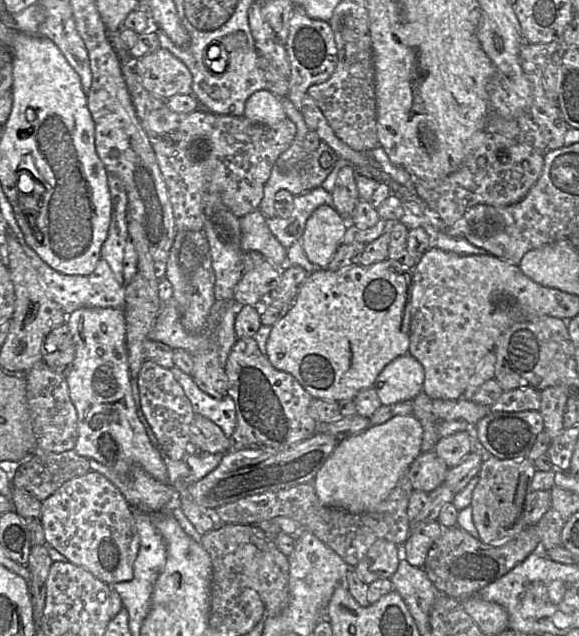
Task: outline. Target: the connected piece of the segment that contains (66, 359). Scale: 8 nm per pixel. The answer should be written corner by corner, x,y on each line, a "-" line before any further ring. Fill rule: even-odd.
67,323
59,325
50,331
57,337
56,350
43,349
43,360
56,373
67,377
72,370
75,359
75,344

